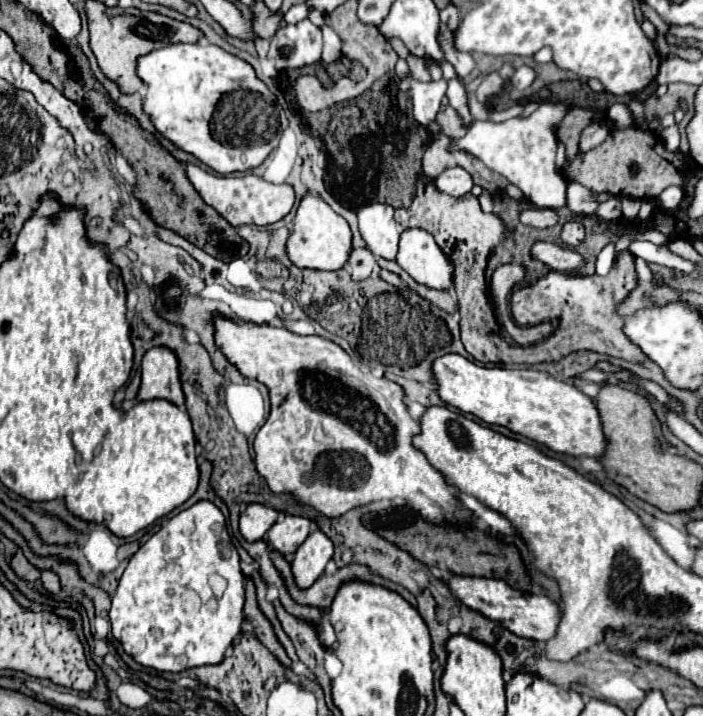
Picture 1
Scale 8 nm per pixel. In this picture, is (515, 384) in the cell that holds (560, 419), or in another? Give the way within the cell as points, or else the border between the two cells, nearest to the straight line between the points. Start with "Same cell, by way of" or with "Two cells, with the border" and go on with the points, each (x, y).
Same cell, by way of (553, 411)

